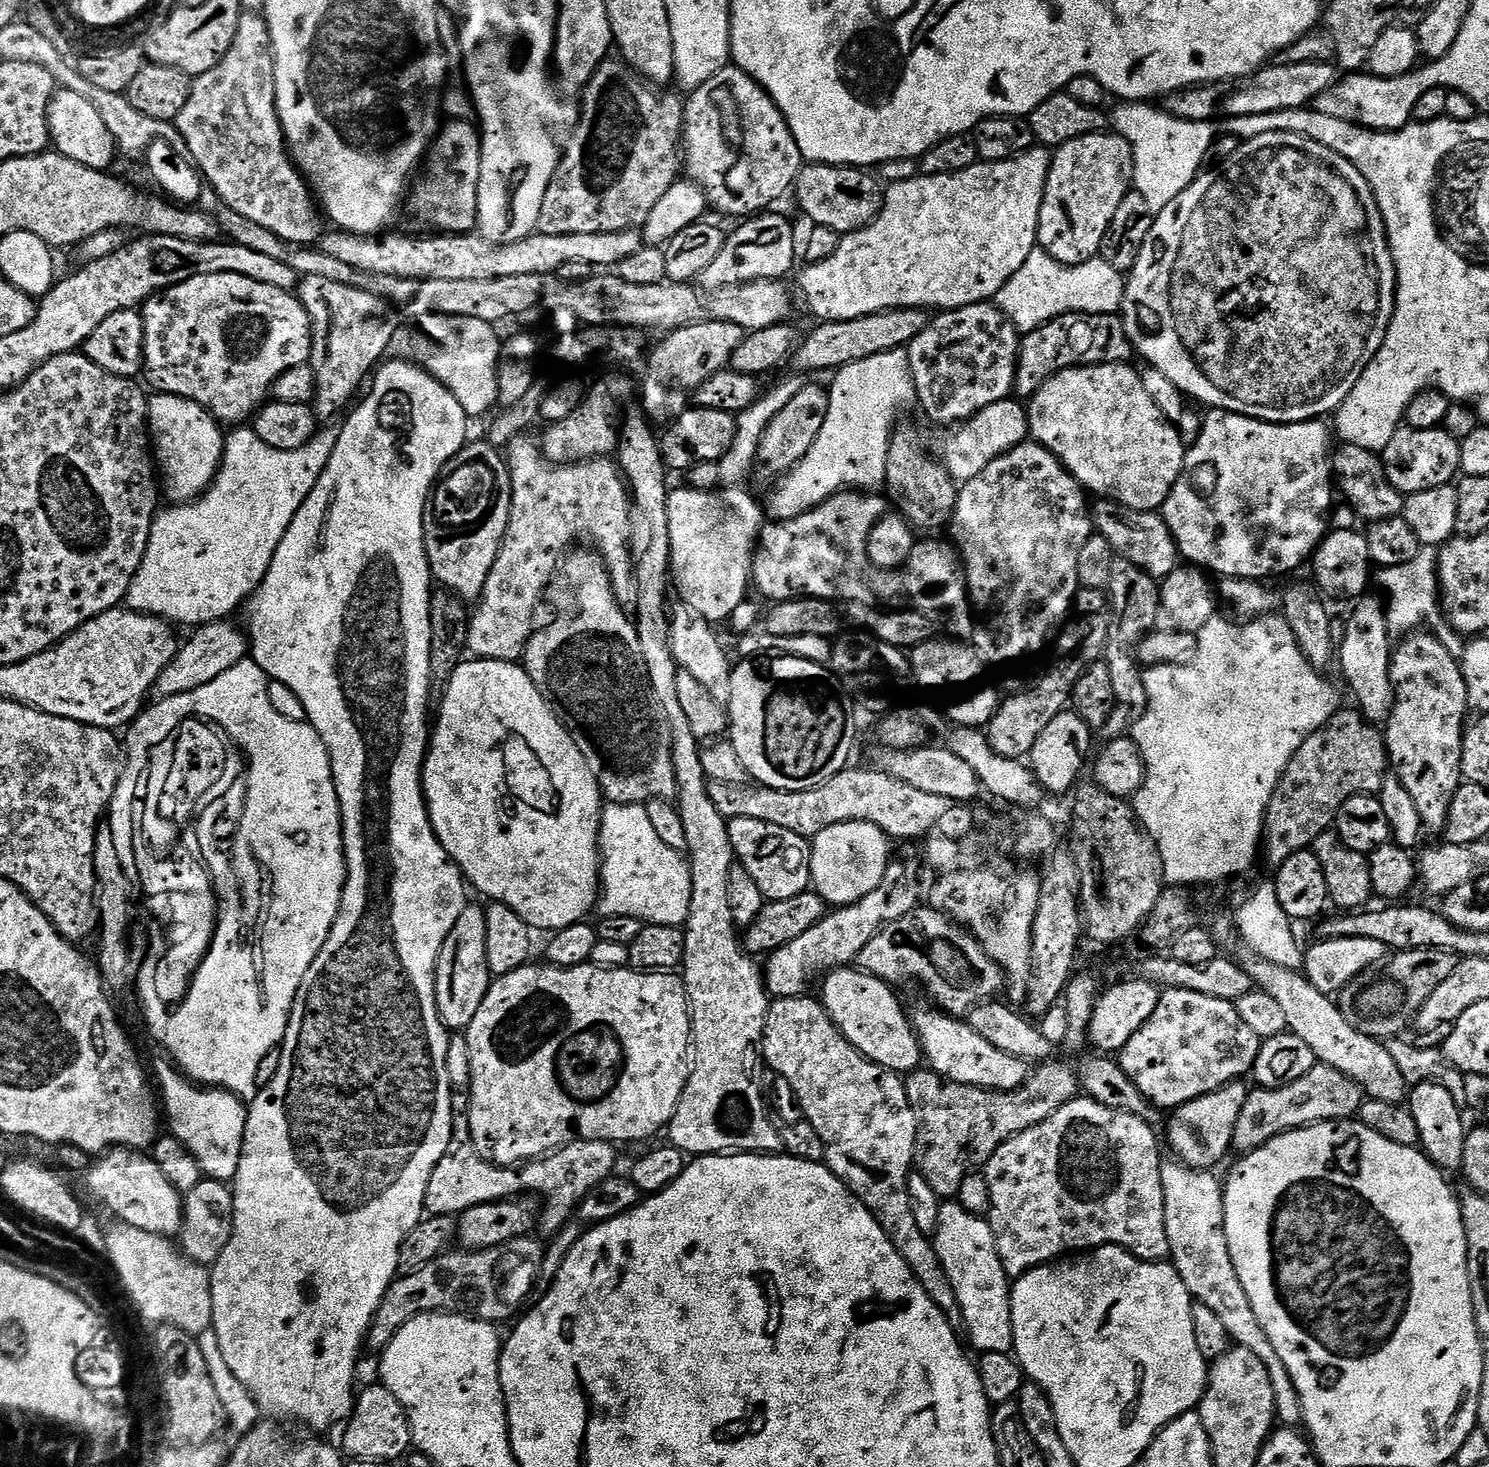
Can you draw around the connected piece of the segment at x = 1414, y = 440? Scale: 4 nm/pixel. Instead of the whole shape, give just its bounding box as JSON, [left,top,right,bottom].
[1382,426,1461,494]

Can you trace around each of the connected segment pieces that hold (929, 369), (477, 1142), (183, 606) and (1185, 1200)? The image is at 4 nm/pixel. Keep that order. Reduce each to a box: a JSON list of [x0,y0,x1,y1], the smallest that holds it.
[[906,302,1021,426],[466,962,694,1166],[126,426,336,618],[1161,1162,1302,1429]]

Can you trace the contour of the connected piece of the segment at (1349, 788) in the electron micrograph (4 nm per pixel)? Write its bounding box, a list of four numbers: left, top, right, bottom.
[1263,706,1390,866]

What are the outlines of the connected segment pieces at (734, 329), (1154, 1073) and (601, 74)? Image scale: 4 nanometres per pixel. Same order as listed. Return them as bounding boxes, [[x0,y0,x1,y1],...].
[[639,320,746,426],[1118,988,1261,1110],[538,58,686,234]]

